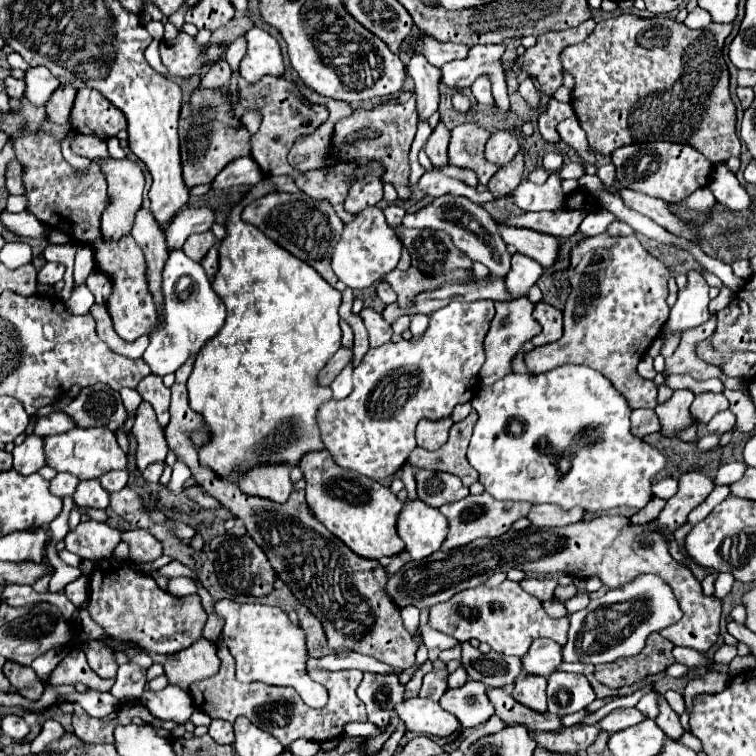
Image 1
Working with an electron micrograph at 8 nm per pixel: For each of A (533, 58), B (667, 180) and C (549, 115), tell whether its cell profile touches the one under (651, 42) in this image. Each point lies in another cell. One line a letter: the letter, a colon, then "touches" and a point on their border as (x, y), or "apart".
A: touches (571, 44)
B: touches (667, 141)
C: touches (573, 107)

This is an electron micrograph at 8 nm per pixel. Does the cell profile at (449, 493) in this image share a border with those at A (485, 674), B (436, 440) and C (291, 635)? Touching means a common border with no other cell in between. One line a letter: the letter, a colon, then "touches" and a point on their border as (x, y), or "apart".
A: apart
B: apart
C: apart

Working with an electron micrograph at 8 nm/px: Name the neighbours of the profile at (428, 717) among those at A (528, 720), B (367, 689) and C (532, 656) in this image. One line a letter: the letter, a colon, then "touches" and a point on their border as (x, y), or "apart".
A: apart
B: touches (396, 704)
C: apart

